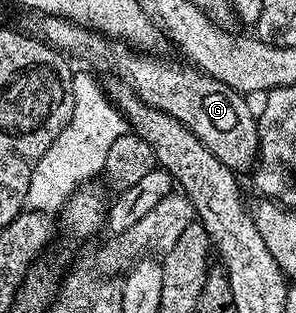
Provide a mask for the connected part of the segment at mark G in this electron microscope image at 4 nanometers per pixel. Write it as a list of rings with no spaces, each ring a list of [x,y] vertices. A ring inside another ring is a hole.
[[[121,50],[114,58],[116,75],[133,87],[144,104],[163,110],[171,118],[183,122],[223,166],[238,174],[248,173],[257,162],[257,116],[249,109],[242,93],[202,72],[200,68],[177,60],[160,60],[157,54],[138,54]],[[181,63],[181,64],[180,64]]]

